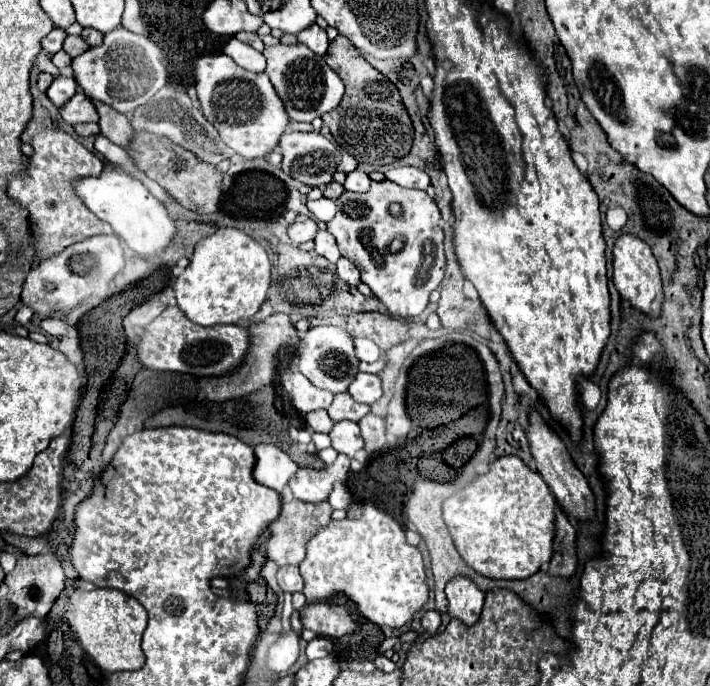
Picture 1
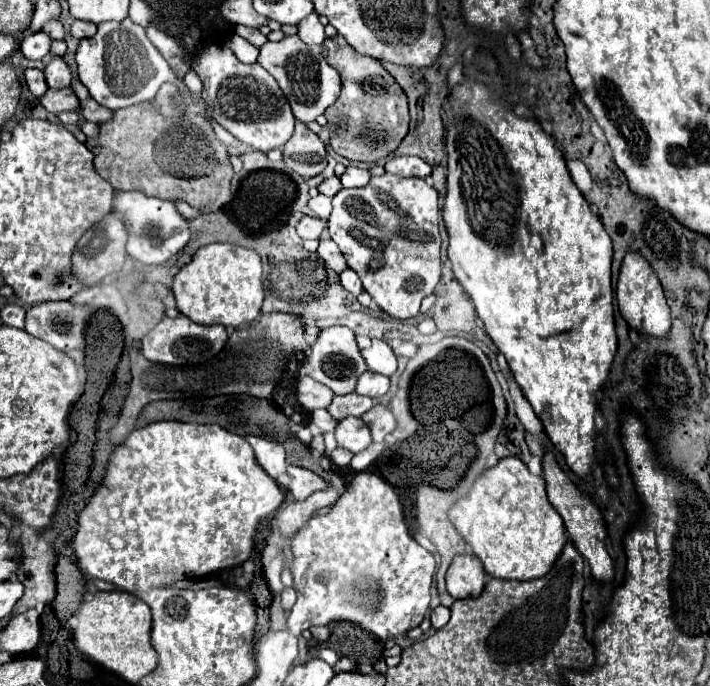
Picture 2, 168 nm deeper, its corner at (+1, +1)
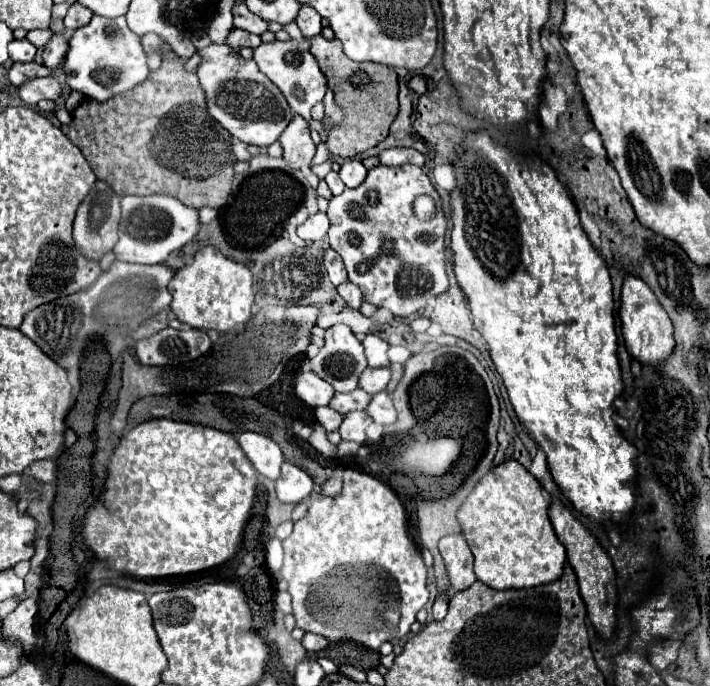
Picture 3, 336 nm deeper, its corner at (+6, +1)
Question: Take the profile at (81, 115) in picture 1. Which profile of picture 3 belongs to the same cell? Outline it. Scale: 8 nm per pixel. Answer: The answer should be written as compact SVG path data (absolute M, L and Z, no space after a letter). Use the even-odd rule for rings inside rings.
M34 77L34 79L28 79L24 81L20 87L18 87L18 95L20 99L34 107L40 99L58 99L62 93L58 81L54 77Z

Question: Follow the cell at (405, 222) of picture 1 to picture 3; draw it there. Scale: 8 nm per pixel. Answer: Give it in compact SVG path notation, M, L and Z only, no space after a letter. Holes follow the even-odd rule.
M378 165L368 171L366 181L356 189L344 189L344 193L330 199L328 217L330 229L328 239L330 247L342 257L348 279L360 287L364 301L376 307L388 309L396 317L410 317L426 307L426 301L434 295L442 295L448 291L448 275L446 275L446 217L438 211L430 221L420 221L412 213L412 201L418 195L432 195L438 199L434 185L430 183L428 175L418 165Z

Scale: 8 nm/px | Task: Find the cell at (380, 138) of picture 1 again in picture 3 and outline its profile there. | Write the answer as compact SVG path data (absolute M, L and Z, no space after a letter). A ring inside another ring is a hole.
M316 35L310 39L310 53L316 57L320 69L324 71L330 89L334 91L336 105L344 111L344 121L336 125L328 135L328 149L336 157L354 157L366 149L378 145L398 115L398 75L388 65L378 63L356 63L348 59L342 51L338 39L324 39Z

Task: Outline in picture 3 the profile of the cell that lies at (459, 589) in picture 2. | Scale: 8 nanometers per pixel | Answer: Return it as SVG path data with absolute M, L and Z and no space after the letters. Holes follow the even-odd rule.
M446 535L440 539L440 555L446 561L450 585L454 591L462 591L470 587L476 581L476 575L472 571L472 553L466 543L466 539L458 535Z

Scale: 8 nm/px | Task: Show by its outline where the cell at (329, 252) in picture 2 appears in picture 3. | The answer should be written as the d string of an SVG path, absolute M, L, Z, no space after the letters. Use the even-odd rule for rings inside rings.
M326 249L326 253L324 253L324 265L326 265L326 271L328 271L328 275L330 275L332 285L338 287L338 285L342 285L342 283L348 281L344 263L342 263L342 259L340 259L340 255L338 255L336 251Z

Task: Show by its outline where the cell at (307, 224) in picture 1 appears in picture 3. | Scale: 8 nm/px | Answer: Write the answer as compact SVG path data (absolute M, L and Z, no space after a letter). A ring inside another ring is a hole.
M316 213L312 217L308 217L306 223L302 223L298 227L298 237L304 241L320 241L326 237L328 231L328 217L326 213Z

